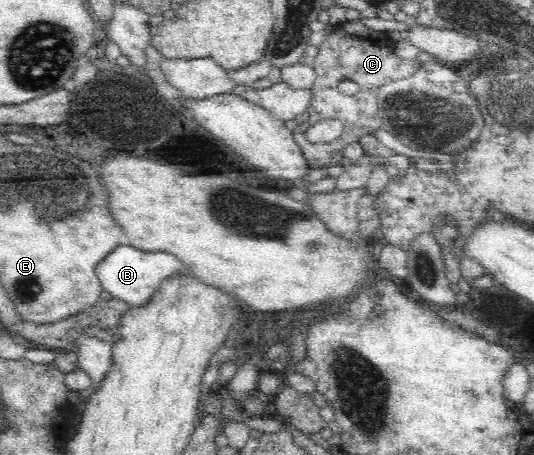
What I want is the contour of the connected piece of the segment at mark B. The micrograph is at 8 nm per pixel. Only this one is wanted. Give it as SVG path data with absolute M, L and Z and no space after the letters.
M130 243L116 245L110 253L106 253L106 257L94 269L104 291L134 307L144 305L163 280L179 274L190 274L188 267L176 256L164 251L142 251L132 247Z

